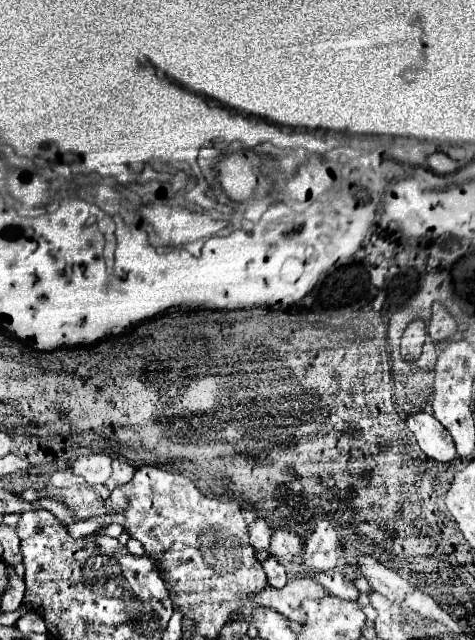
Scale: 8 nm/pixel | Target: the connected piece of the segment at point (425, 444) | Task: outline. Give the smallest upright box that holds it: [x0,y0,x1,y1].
[406,413,456,463]

